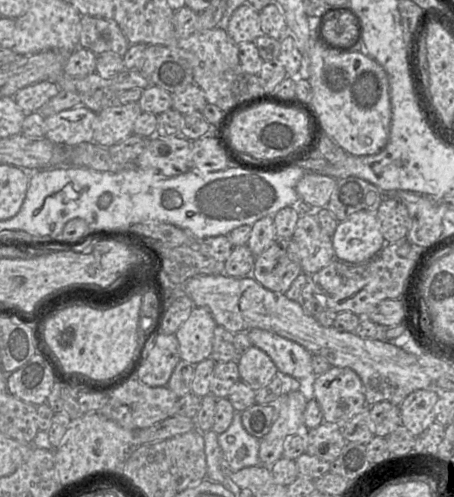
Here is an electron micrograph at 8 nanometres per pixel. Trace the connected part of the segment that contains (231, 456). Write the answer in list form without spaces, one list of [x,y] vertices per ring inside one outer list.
[[[235,411],[231,425],[218,435],[218,443],[226,460],[227,473],[260,464],[260,439],[245,430],[241,421],[241,412]]]

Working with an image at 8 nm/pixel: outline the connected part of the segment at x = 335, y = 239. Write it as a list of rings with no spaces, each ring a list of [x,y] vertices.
[[[359,211],[338,223],[331,237],[334,258],[361,264],[375,257],[385,246],[376,213]]]

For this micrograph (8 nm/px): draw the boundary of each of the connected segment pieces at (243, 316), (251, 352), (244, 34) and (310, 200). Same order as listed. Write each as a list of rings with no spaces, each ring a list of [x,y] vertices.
[[[198,275],[178,288],[191,298],[194,306],[207,308],[217,325],[232,333],[247,332],[253,328],[267,330],[300,344],[312,355],[324,357],[331,366],[352,369],[362,381],[368,407],[381,401],[399,406],[415,390],[436,389],[414,353],[386,339],[361,338],[354,332],[322,326],[299,302],[290,300],[284,293],[265,288],[252,275]]]
[[[253,345],[239,356],[237,365],[240,380],[255,391],[267,385],[278,372],[272,359]]]
[[[248,3],[239,6],[231,15],[227,32],[237,43],[254,42],[262,34],[259,12]]]
[[[307,172],[297,183],[296,191],[300,199],[315,209],[326,207],[337,180],[329,175]]]

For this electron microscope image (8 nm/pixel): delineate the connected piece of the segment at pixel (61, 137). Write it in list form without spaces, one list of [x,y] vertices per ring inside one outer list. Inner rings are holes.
[[[79,105],[45,117],[45,137],[57,145],[92,142],[97,113]]]

